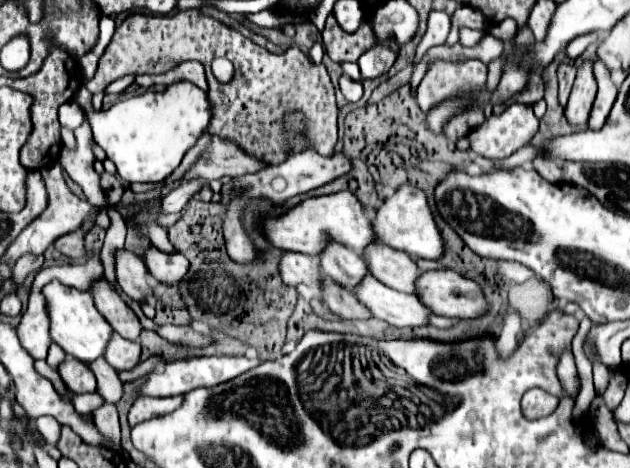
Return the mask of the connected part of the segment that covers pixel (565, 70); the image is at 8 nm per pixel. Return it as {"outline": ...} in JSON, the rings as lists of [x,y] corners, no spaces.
{"outline":[[[562,62],[558,64],[558,70],[556,70],[556,76],[558,76],[558,86],[560,86],[560,104],[564,106],[568,102],[568,96],[570,96],[570,90],[572,90],[572,84],[574,84],[574,76],[576,76],[576,68],[568,62]]]}

